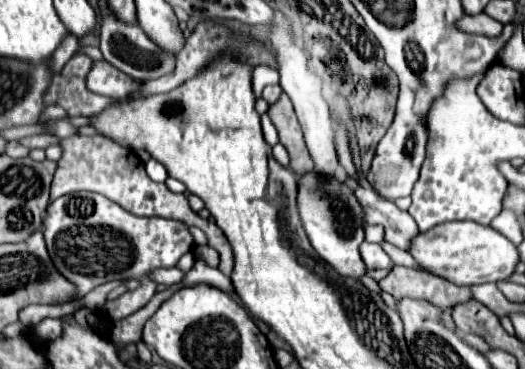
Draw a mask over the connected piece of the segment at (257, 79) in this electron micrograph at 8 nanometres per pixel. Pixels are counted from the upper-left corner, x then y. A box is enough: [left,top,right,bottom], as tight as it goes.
[251,65,279,99]

